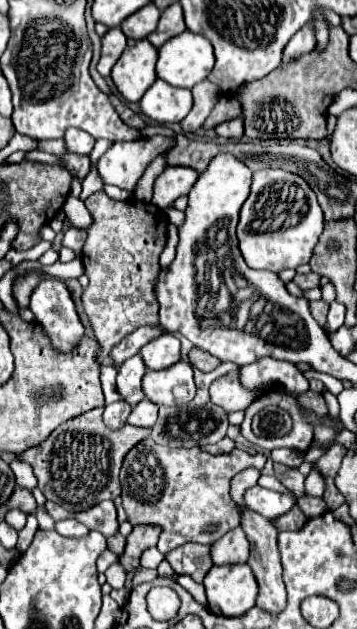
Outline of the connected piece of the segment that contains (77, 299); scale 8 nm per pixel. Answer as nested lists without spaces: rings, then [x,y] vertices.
[[[56,278],[56,280],[60,280],[60,282],[64,282],[64,284],[66,284],[66,288],[68,288],[68,290],[71,292],[72,298],[76,305],[76,311],[81,319],[83,326],[84,322],[88,322],[88,326],[90,326],[90,330],[92,330],[90,322],[84,312],[82,302],[82,286],[80,286],[80,282],[78,282],[78,280],[62,280],[62,278]]]

